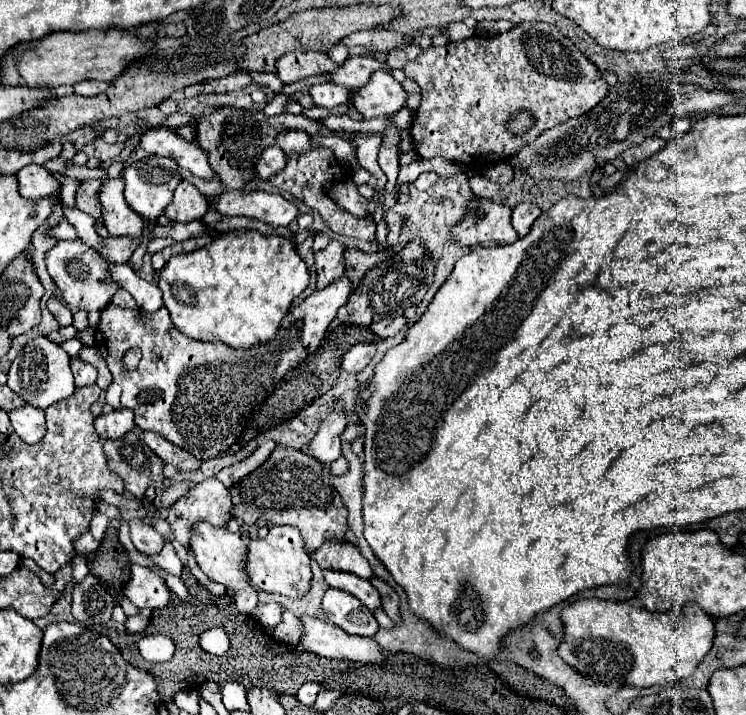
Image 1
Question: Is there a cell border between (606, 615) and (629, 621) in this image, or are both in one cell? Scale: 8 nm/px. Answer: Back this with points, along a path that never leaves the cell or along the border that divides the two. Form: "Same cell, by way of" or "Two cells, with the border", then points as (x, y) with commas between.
Same cell, by way of (617, 618)

